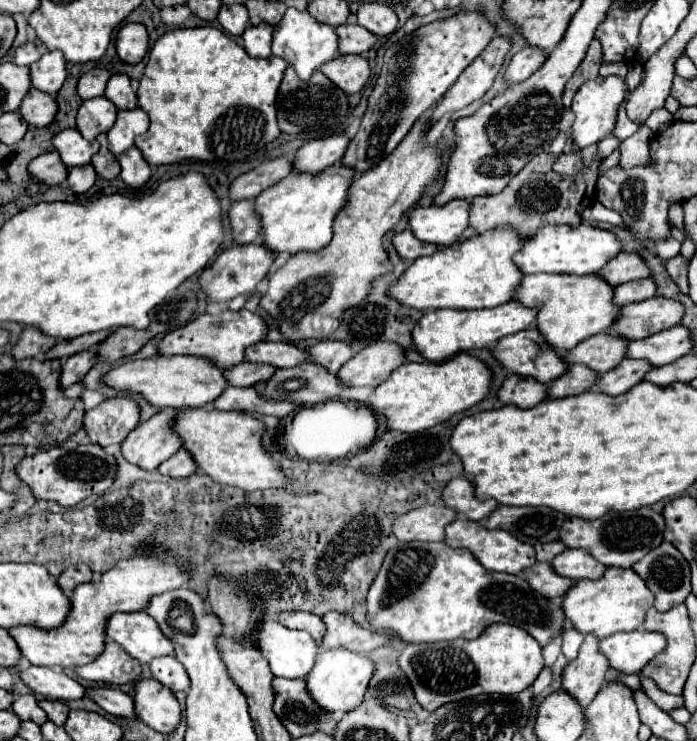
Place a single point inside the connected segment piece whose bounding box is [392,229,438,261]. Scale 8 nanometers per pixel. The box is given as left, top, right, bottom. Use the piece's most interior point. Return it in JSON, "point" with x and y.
{"point":[408,247]}

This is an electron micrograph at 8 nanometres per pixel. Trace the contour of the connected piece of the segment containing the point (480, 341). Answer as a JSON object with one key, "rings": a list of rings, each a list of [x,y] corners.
{"rings":[[[508,301],[494,309],[474,309],[474,311],[456,311],[456,309],[434,309],[422,315],[422,319],[412,329],[412,341],[416,351],[426,361],[446,361],[448,357],[468,351],[468,349],[482,349],[492,347],[504,335],[512,335],[530,327],[536,319],[536,311],[524,307],[518,301]]]}

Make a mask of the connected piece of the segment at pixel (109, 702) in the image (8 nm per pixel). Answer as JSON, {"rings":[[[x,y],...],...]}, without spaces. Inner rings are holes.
{"rings":[[[88,687],[88,699],[98,703],[104,711],[120,717],[136,717],[134,701],[130,695],[114,687]]]}

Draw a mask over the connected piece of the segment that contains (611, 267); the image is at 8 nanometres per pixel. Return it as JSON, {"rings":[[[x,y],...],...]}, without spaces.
{"rings":[[[620,253],[620,255],[616,255],[616,259],[610,261],[606,267],[602,267],[602,271],[596,273],[596,275],[602,277],[612,287],[616,287],[616,285],[620,285],[624,281],[650,277],[648,267],[644,265],[644,261],[636,253]]]}

